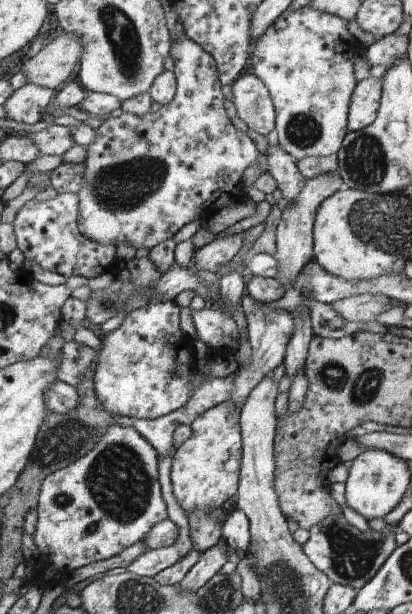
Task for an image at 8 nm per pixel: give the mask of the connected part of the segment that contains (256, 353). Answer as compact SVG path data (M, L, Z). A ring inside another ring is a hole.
M247 294L243 308L248 324L249 344L252 346L253 354L251 364L247 368L239 369L235 389L231 394L230 401L234 401L239 407L244 406L245 400L257 384L268 378L276 366L284 364L289 342L295 333L295 319L297 318L297 314L292 311L260 305L260 302L250 294Z

